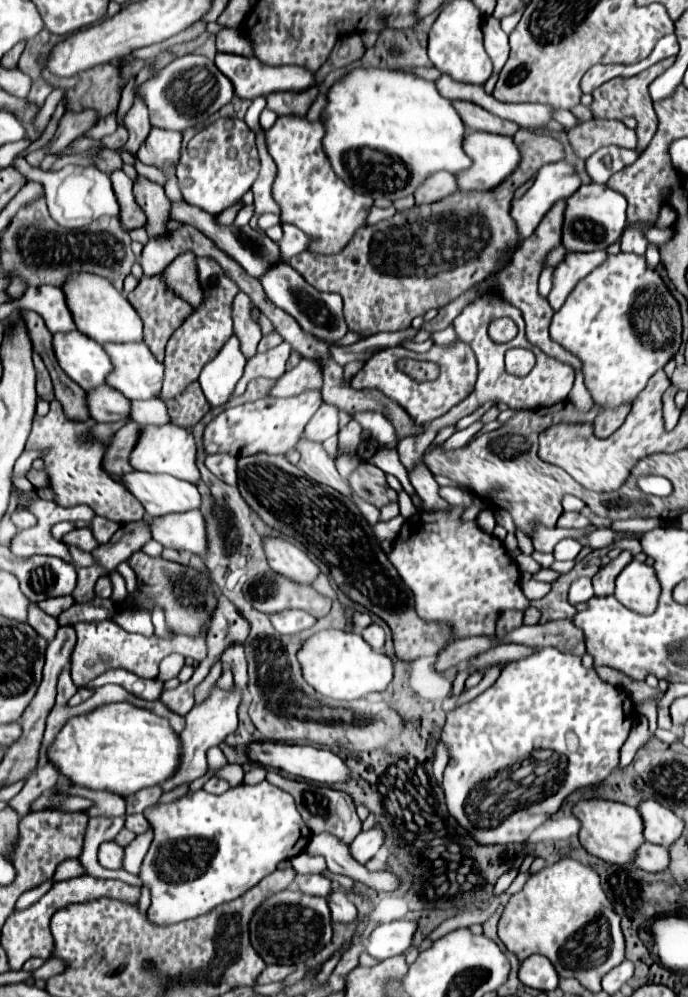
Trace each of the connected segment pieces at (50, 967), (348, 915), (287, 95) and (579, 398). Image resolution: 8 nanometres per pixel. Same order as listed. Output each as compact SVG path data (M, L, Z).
M49 958L39 970L33 972L33 978L41 978L41 980L49 980L51 976L57 976L59 972L65 970L65 962L63 960L55 960L55 958Z
M341 886L331 890L329 908L331 908L335 922L353 922L357 918L357 910L355 910L353 902L347 898L347 892Z
M309 88L307 92L275 92L267 94L267 108L277 116L305 116L311 102L315 102L319 90Z
M577 370L575 386L573 386L571 394L569 394L569 400L571 400L571 402L575 402L575 406L577 406L579 410L589 410L589 408L593 406L591 394L589 394L589 390L585 388L585 384L583 384L583 376L581 376L581 372L579 372L579 370Z

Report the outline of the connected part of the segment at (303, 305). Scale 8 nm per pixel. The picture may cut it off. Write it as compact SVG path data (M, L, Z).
M287 262L285 264L271 264L259 280L261 280L263 290L269 296L269 300L275 306L279 306L281 310L285 310L287 314L291 314L301 324L301 328L305 328L305 332L313 332L313 336L317 336L325 342L335 342L345 336L347 326L345 326L345 318L343 318L341 296L315 290Z

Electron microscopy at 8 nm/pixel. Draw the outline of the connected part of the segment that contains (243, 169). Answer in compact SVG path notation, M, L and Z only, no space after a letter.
M219 118L211 126L203 128L199 134L195 134L189 140L189 144L183 150L181 160L177 164L177 180L179 180L179 188L181 188L185 202L199 206L201 210L205 210L213 216L217 216L221 210L233 206L251 188L253 180L257 178L257 172L259 172L259 154L257 154L257 146L255 146L255 132L239 118Z

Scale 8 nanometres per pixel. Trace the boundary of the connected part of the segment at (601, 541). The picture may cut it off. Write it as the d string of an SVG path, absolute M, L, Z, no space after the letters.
M593 530L593 532L589 532L589 534L585 534L585 536L579 536L579 538L575 538L581 546L591 546L591 548L605 548L605 546L611 546L611 544L615 544L617 540L621 540L613 530Z

